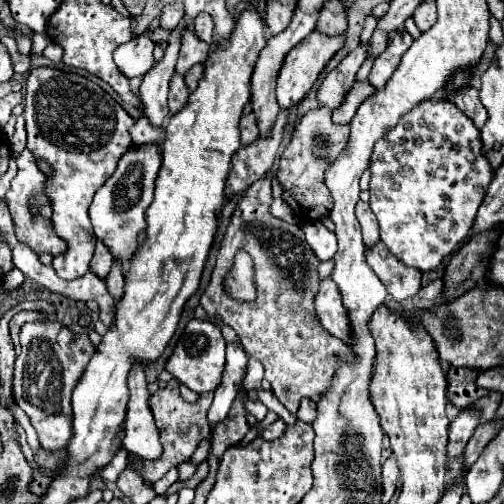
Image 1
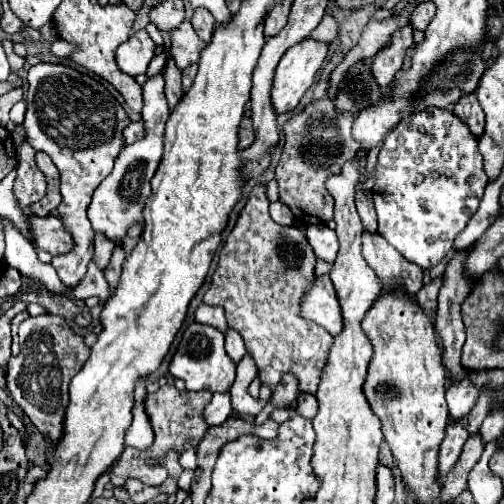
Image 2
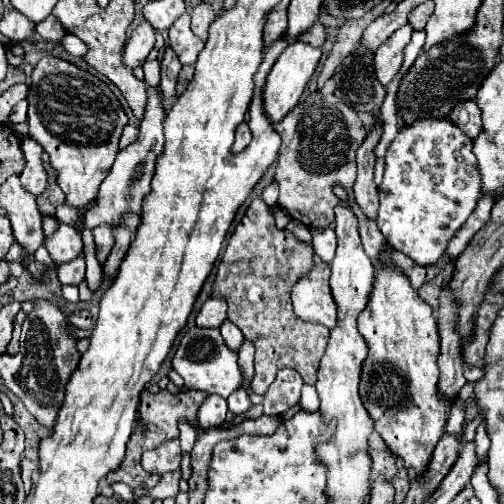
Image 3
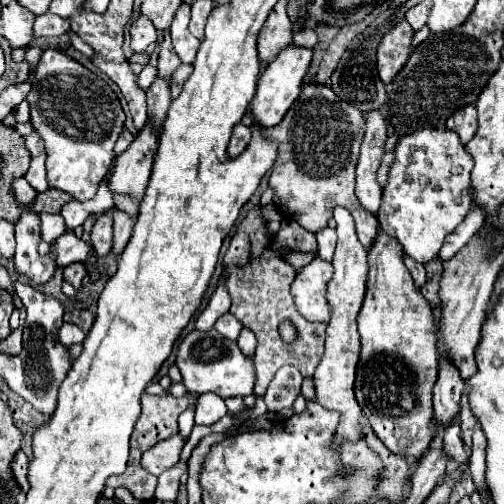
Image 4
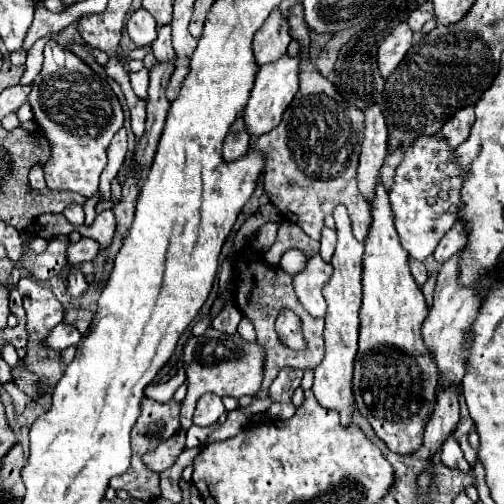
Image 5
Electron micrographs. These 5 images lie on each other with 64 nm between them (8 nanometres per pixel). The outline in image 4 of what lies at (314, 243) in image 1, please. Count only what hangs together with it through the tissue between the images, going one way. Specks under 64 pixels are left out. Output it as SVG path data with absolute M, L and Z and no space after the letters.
M322 228L320 232L316 232L316 240L318 240L318 256L330 262L336 248L336 232L332 228Z

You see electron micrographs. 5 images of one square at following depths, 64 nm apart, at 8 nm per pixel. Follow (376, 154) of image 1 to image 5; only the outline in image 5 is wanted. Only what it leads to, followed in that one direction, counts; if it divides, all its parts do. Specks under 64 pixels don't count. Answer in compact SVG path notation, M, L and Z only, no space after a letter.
M418 136L408 148L404 148L404 158L396 168L394 186L388 190L400 244L412 258L420 262L432 256L442 236L458 222L458 212L448 214L450 206L462 208L460 184L464 184L464 172L456 168L456 162L452 160L454 154L456 152L440 136Z

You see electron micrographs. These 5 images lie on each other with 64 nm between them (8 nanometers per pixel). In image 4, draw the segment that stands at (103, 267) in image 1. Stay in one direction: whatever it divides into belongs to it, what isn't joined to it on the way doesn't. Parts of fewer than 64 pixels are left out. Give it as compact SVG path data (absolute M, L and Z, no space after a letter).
M112 214L98 216L92 228L92 244L98 256L106 256L112 250Z

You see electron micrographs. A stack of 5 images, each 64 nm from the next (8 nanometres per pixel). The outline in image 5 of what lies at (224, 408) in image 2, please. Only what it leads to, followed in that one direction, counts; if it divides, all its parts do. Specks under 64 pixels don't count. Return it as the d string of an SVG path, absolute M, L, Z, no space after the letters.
M204 394L198 404L196 404L196 412L194 412L194 424L196 426L210 426L214 424L222 414L226 412L222 398L216 394Z

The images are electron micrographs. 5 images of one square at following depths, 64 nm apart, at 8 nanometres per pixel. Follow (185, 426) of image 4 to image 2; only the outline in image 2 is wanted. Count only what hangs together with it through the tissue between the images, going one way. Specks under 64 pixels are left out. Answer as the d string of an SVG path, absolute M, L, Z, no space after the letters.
M186 448L184 450L184 454L182 454L182 458L180 458L180 466L184 468L184 470L196 470L196 452L194 452L194 448Z

